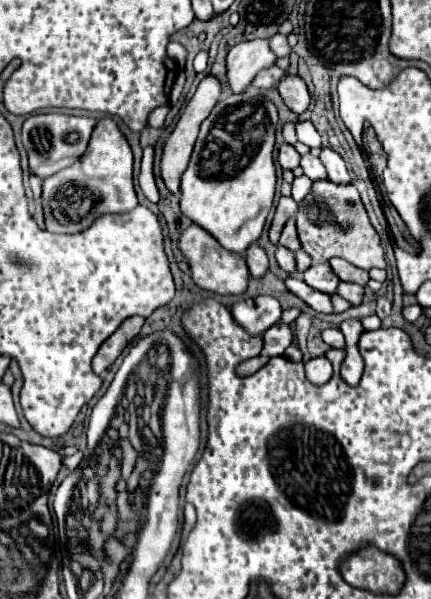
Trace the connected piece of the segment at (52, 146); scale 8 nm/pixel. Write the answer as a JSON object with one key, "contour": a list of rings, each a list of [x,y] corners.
{"contour":[[[35,114],[35,116],[29,116],[23,122],[21,142],[23,142],[23,148],[27,150],[27,156],[29,156],[31,174],[45,180],[47,176],[53,176],[55,172],[71,166],[77,160],[77,150],[79,150],[79,158],[81,158],[87,150],[95,122],[97,122],[95,118],[65,116],[65,114]]]}

